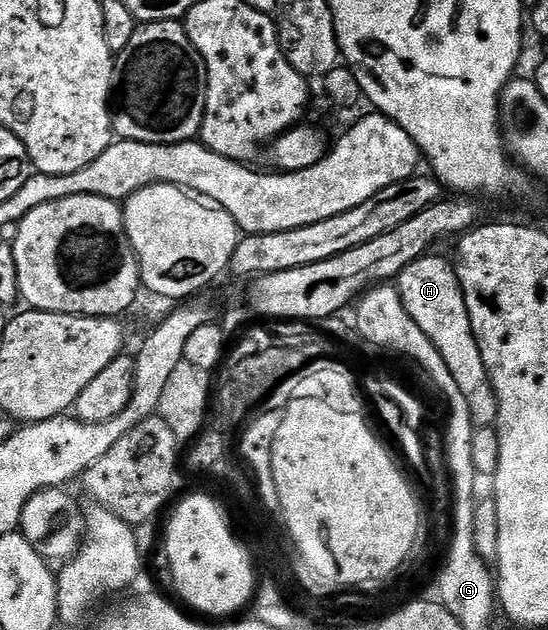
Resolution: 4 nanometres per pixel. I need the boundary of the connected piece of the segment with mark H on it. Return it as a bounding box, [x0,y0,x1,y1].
[395,255,497,426]

